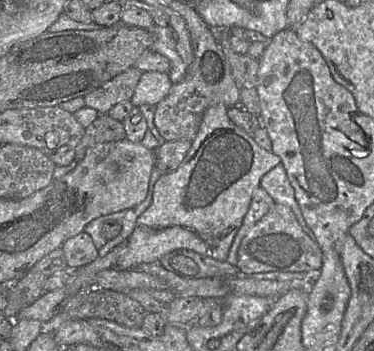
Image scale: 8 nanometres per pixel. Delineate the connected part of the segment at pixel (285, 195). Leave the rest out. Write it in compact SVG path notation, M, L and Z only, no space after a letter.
M279 163L261 178L260 185L277 204L282 204L291 209L302 230L314 241L315 235L306 224L298 202L296 201L294 189L290 184L286 171Z

